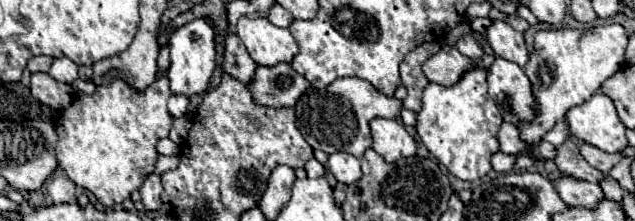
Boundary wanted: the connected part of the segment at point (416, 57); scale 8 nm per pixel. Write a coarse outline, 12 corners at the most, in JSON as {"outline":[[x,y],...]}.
{"outline":[[423,43],[401,61],[407,89],[403,107],[421,111],[421,95],[429,83],[421,71],[425,59],[441,49]]}

